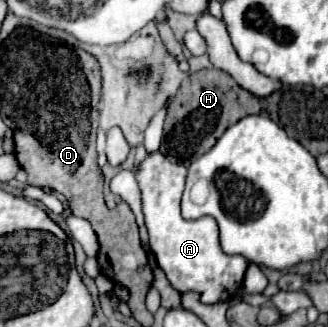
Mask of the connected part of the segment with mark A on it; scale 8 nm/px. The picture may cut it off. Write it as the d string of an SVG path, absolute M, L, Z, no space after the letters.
M161 151L147 153L145 159L133 169L141 189L141 205L145 225L149 231L149 247L157 257L159 267L165 271L171 285L179 291L201 293L203 303L231 301L243 281L249 261L241 255L227 255L219 243L219 229L213 217L199 221L185 221L181 217L181 195L185 189L187 169L179 163L171 163Z

